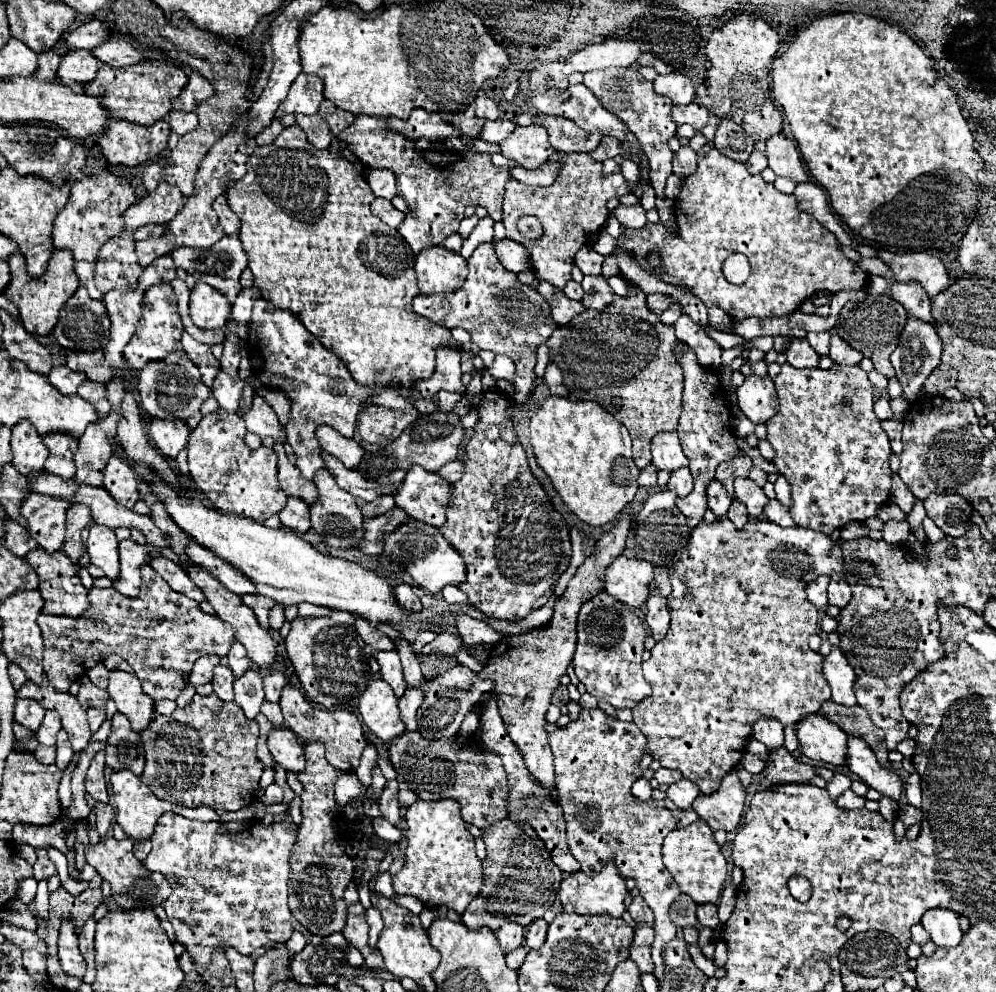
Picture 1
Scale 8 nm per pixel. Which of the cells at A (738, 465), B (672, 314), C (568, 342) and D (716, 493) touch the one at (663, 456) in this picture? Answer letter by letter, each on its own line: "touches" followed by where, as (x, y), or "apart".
A: apart
B: apart
C: touches (653, 437)
D: apart

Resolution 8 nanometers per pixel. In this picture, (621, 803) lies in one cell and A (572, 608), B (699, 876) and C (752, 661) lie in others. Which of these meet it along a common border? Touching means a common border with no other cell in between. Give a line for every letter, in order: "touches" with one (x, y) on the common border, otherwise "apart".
A: touches (552, 761)
B: touches (665, 865)
C: touches (642, 733)

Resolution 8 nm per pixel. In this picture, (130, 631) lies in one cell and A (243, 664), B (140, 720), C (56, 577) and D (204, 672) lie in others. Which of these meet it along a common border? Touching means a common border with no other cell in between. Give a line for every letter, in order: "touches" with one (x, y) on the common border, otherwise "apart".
A: touches (228, 650)
B: touches (141, 687)
C: touches (58, 615)
D: touches (202, 656)

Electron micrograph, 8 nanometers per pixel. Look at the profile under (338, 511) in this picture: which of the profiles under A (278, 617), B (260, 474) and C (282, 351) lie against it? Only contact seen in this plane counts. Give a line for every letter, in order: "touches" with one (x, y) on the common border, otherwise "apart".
A: apart
B: apart
C: touches (316, 472)

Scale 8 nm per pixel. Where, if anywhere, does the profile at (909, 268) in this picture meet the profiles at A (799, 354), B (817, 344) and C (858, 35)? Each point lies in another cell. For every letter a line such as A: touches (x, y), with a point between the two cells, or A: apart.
A: apart
B: apart
C: touches (897, 252)

